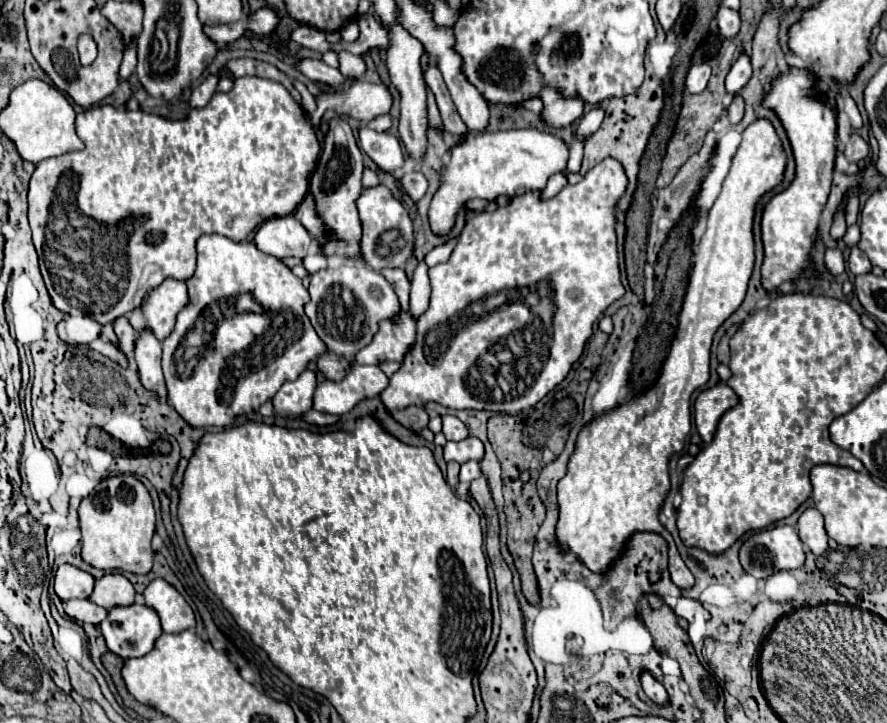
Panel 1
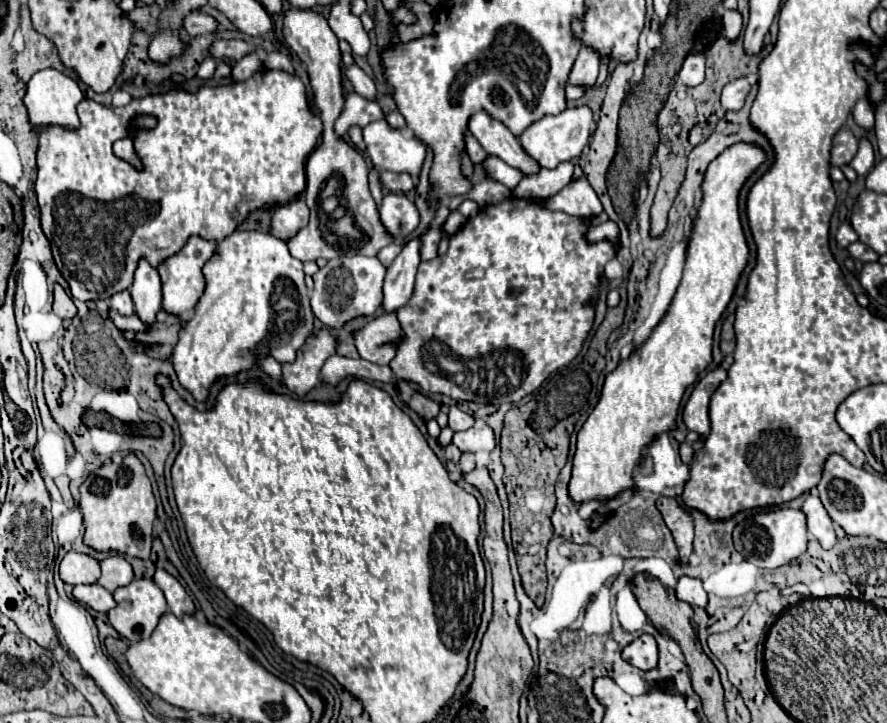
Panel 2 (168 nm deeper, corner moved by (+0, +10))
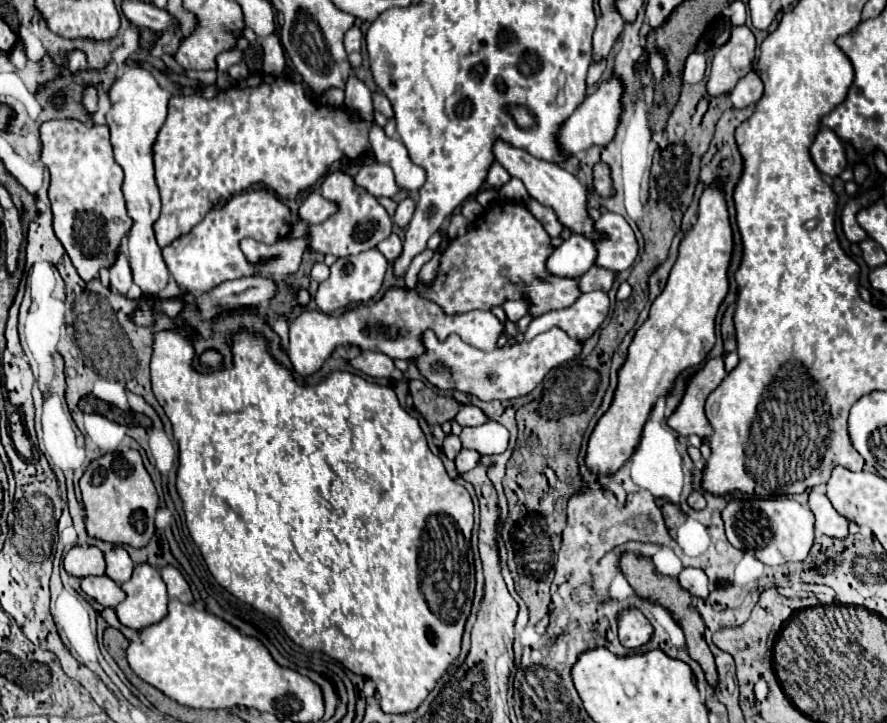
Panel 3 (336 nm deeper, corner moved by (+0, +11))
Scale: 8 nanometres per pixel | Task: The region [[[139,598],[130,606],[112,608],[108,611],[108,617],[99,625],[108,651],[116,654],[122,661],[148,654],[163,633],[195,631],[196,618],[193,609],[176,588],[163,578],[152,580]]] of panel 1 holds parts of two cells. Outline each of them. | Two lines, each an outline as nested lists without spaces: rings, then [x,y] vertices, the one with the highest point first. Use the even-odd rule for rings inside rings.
[[[163,578],[152,580],[139,598],[145,606],[158,614],[163,633],[195,631],[196,618],[193,609],[176,588]]]
[[[140,599],[130,606],[120,606],[108,611],[108,617],[99,625],[109,652],[116,654],[122,661],[128,658],[145,656],[154,648],[155,642],[163,634],[161,622],[155,610],[148,608]]]

